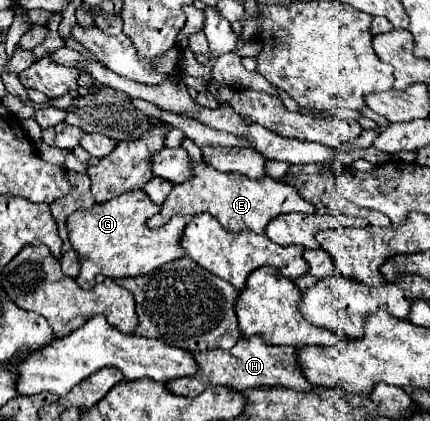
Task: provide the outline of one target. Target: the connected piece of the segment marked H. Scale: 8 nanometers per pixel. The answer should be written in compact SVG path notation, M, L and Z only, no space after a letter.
M243 337L237 341L237 345L233 349L209 349L205 353L197 353L193 355L197 361L197 375L199 377L183 377L177 381L167 381L165 387L171 393L177 395L185 395L185 397L193 397L203 393L209 385L225 385L231 387L235 391L247 391L251 387L289 387L295 391L309 391L313 385L303 377L303 373L297 367L297 359L295 359L297 349L293 347L279 347L279 345L267 345L263 341L263 337L249 337L249 341L245 341Z

